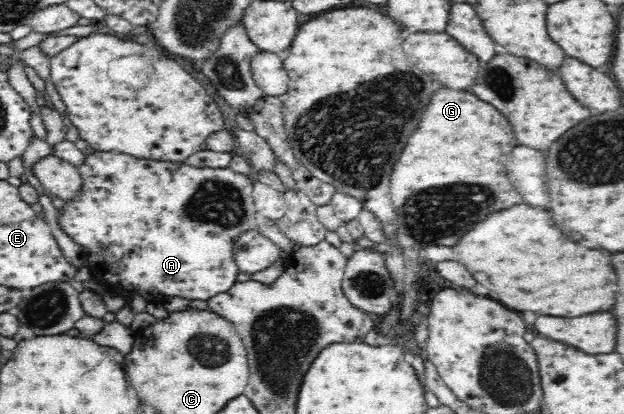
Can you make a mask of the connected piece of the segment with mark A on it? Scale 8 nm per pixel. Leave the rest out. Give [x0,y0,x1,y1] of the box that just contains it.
[55,151,257,304]

